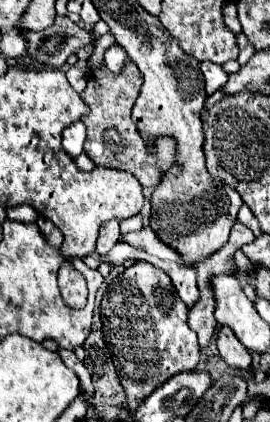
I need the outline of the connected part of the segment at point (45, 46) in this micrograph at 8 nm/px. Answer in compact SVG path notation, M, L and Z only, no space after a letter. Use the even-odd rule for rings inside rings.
M56 16L54 24L40 32L26 32L26 52L40 64L62 66L78 48L92 44L90 32L78 28L70 18Z

